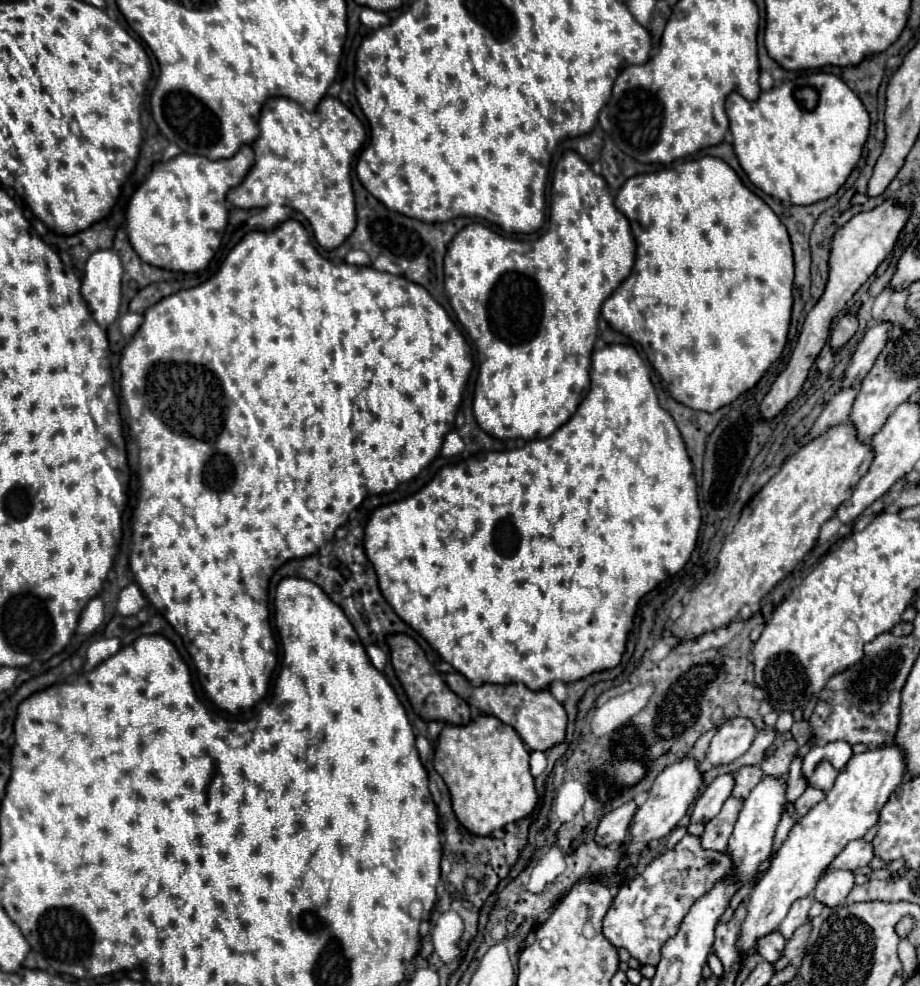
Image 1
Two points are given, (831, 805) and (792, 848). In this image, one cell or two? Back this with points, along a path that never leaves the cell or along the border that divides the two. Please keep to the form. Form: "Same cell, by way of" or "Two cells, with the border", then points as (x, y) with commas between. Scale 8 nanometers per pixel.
Same cell, by way of (814, 835), (794, 842)

